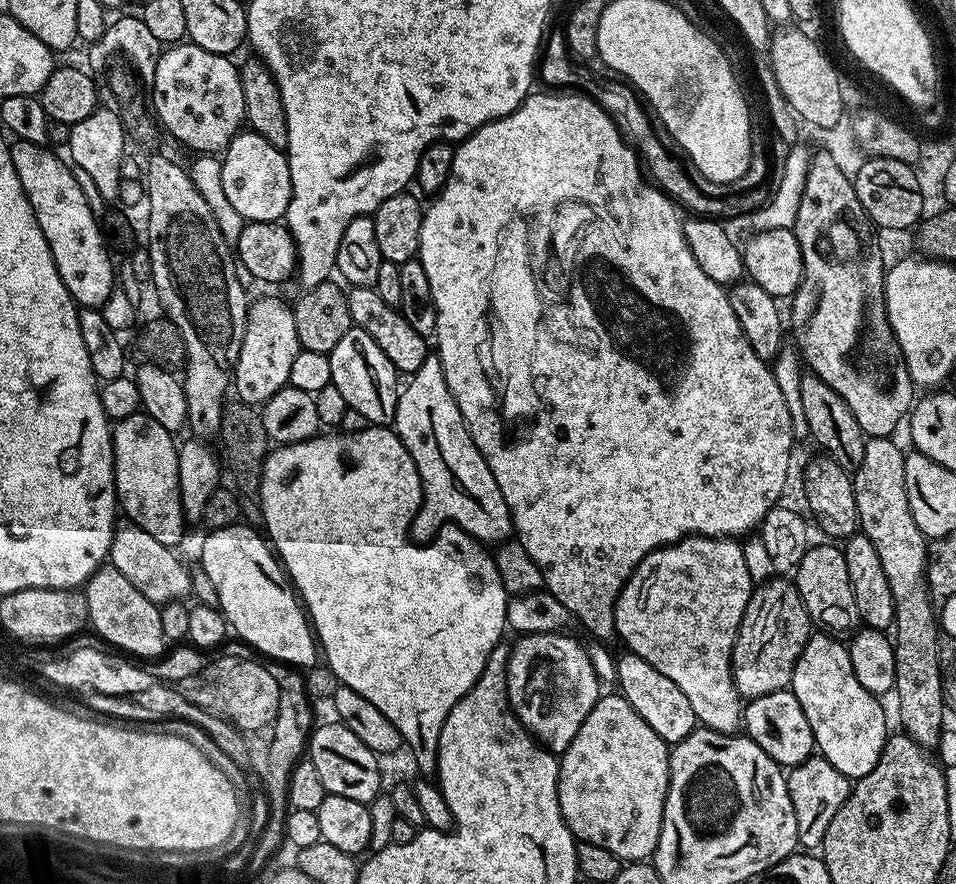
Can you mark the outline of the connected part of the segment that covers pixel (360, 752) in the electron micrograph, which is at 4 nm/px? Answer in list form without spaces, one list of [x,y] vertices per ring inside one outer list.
[[[331,722],[313,727],[308,737],[306,749],[307,759],[314,762],[318,775],[322,778],[322,786],[328,796],[354,798],[354,802],[371,805],[377,796],[381,795],[380,764],[377,753],[365,746],[357,736],[346,730],[346,726],[339,722]]]

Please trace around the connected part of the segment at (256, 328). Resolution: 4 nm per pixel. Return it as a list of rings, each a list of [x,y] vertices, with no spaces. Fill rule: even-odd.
[[[276,296],[253,299],[248,306],[248,317],[242,338],[242,350],[236,359],[234,392],[249,406],[263,406],[278,390],[288,384],[290,366],[301,351],[298,329],[294,327],[292,304],[283,304]]]

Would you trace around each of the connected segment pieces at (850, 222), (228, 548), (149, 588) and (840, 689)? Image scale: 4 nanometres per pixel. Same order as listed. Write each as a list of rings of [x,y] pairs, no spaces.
[[[817,150],[811,153],[794,231],[802,250],[804,269],[800,285],[790,298],[791,339],[792,336],[796,339],[795,347],[807,371],[822,378],[822,382],[826,382],[826,386],[830,386],[830,390],[834,390],[842,398],[842,402],[846,402],[846,406],[850,406],[850,414],[854,414],[865,437],[891,437],[892,431],[899,424],[901,427],[912,411],[914,385],[892,333],[888,308],[884,305],[886,263],[880,257],[880,248],[876,245],[877,233],[862,210],[862,202],[858,202],[855,183],[842,174],[838,163],[826,151]]]
[[[237,522],[225,528],[211,529],[207,533],[208,537],[200,544],[199,567],[204,568],[210,582],[214,582],[214,590],[218,590],[219,609],[235,635],[237,632],[250,647],[273,656],[271,658],[273,661],[307,670],[317,663],[318,641],[297,593],[286,583],[286,573],[279,559],[274,555],[269,541],[259,531],[257,532],[247,528],[244,522]]]
[[[122,518],[116,523],[114,538],[109,552],[111,567],[121,571],[136,590],[155,602],[158,606],[171,600],[185,599],[192,590],[191,571],[184,566],[173,549],[164,543],[155,541],[146,530],[142,530],[134,521]]]
[[[809,635],[806,646],[794,666],[790,690],[794,698],[798,698],[798,706],[802,706],[802,714],[806,714],[806,722],[810,722],[812,739],[819,755],[828,760],[832,766],[849,780],[864,777],[877,765],[881,750],[889,735],[890,729],[886,722],[886,714],[879,697],[866,690],[858,678],[854,676],[853,666],[850,665],[850,654],[847,645],[838,642],[833,635]]]

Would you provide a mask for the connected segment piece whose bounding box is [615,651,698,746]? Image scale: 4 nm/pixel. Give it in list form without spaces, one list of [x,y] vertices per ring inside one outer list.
[[[625,651],[623,655],[616,662],[615,683],[620,684],[619,695],[628,699],[630,706],[634,706],[634,710],[642,714],[646,726],[650,726],[650,730],[654,730],[654,734],[662,737],[669,746],[685,740],[698,727],[694,709],[686,694],[682,694],[682,690],[678,690],[678,686],[674,686],[674,682],[670,682],[666,674],[654,670],[654,666],[650,666],[650,662],[646,662],[641,656],[635,656],[629,651]]]

